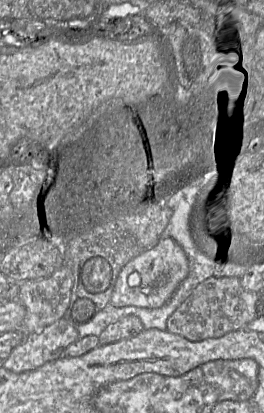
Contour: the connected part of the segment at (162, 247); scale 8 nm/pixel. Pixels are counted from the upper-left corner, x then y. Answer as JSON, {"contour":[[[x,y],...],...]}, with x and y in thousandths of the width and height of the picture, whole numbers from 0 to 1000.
{"contour":[[[614,567],[583,598],[515,620],[458,651],[417,734],[436,743],[610,743],[644,724],[708,666],[712,627],[697,605],[648,574]]]}

